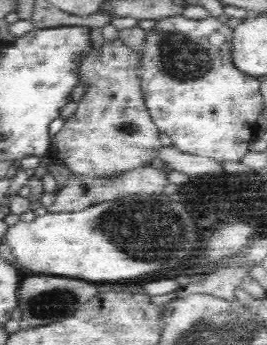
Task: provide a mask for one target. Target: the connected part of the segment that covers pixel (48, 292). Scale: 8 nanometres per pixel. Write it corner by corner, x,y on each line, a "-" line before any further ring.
27,275
18,286
18,306
22,310
22,320
27,326
46,326
68,318
81,308
85,302
95,298
101,290
95,284
69,280
69,278
53,278
53,276

